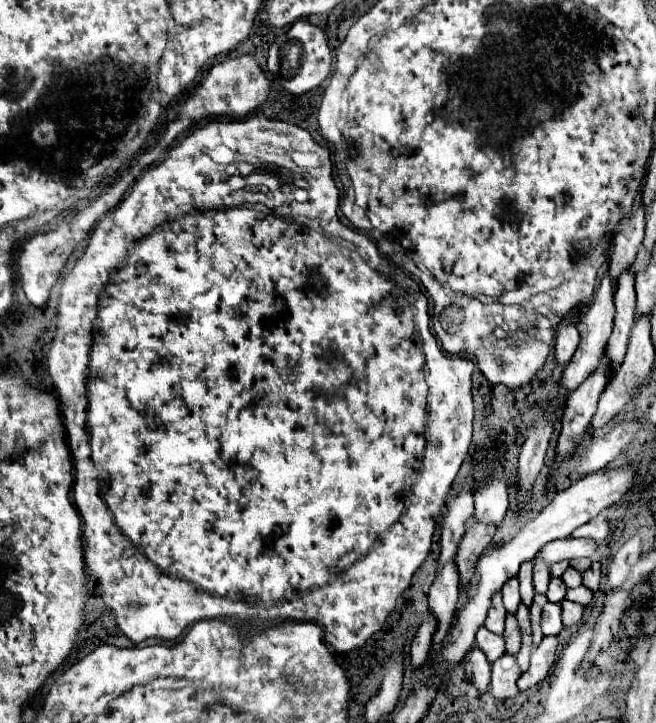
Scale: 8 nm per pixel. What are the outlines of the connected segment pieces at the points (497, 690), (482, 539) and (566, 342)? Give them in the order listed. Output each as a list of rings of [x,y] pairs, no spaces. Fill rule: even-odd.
[[[510,654],[500,656],[492,664],[492,682],[490,682],[490,694],[498,700],[514,698],[518,694],[516,680],[520,678],[522,670],[516,664],[516,658]]]
[[[468,520],[468,532],[464,534],[456,554],[456,568],[462,588],[474,580],[476,564],[482,552],[490,546],[494,532],[496,532],[494,524],[476,524],[474,520]]]
[[[564,322],[560,324],[560,328],[556,330],[556,346],[554,346],[554,356],[556,356],[556,364],[570,364],[574,352],[578,348],[578,330],[572,322]]]

